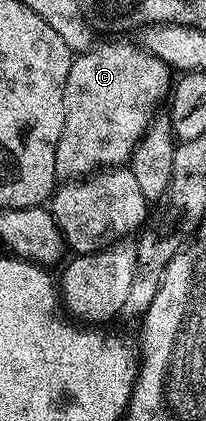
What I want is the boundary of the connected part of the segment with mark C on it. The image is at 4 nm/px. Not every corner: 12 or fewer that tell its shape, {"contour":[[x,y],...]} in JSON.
{"contour":[[132,43],[79,52],[56,178],[127,164],[174,72]]}

